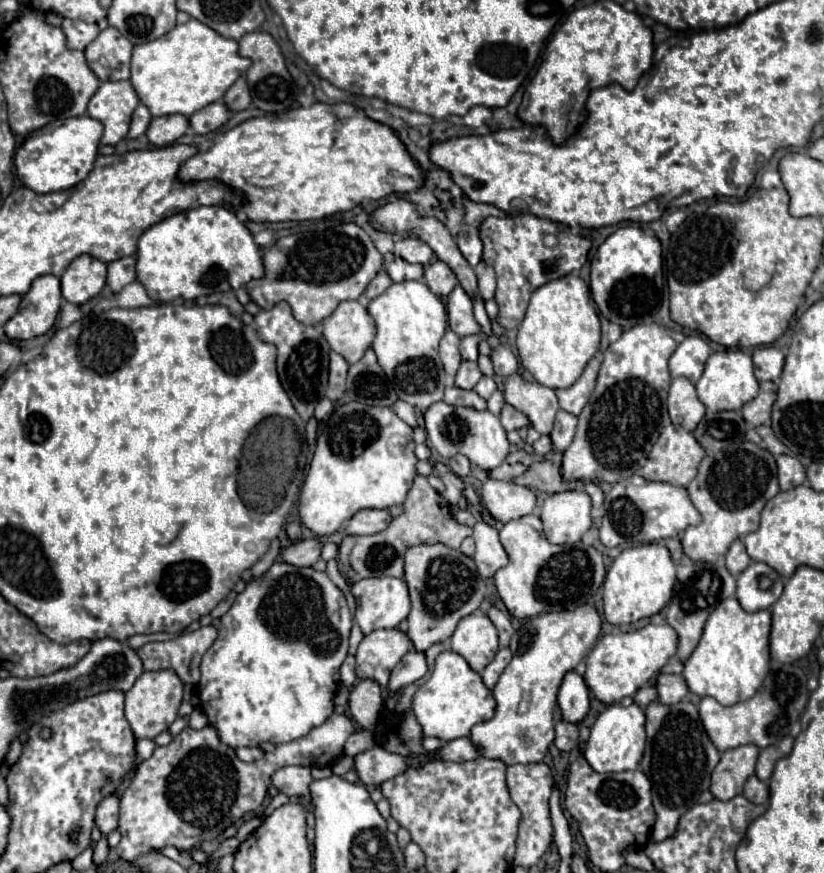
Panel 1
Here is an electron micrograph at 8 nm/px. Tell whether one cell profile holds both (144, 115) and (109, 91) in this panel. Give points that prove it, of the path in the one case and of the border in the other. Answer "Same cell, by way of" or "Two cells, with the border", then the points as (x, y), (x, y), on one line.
Two cells, with the border (127, 137), (130, 129), (132, 114), (134, 113), (134, 110), (136, 110), (136, 108), (139, 106), (139, 103)

